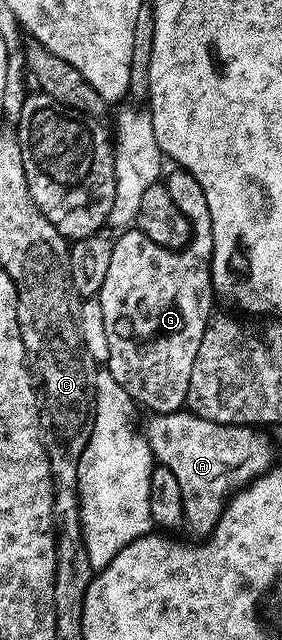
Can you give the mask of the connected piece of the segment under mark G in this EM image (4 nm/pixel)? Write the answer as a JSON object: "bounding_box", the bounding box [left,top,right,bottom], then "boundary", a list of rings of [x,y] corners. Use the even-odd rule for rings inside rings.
{"bounding_box":[99,170,214,415],"boundary":[[[173,170],[165,184],[168,193],[178,206],[179,213],[189,222],[189,243],[181,251],[163,249],[155,245],[151,237],[136,229],[122,230],[113,239],[111,266],[99,296],[103,309],[103,330],[107,333],[109,357],[107,369],[119,385],[132,397],[134,404],[150,407],[150,412],[165,415],[180,411],[186,406],[185,398],[191,381],[191,368],[195,366],[195,353],[199,353],[199,341],[209,328],[209,320],[214,314],[213,278],[213,234],[211,233],[211,209],[207,209],[207,193],[189,171]]]}

